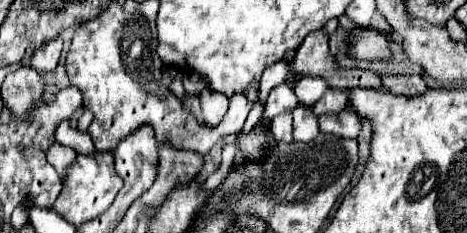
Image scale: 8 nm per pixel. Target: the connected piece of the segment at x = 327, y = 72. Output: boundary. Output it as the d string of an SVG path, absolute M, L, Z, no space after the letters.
M314 30L308 34L298 48L296 58L290 62L292 70L302 76L320 76L326 80L328 88L354 88L354 86L368 86L380 90L380 78L372 70L360 68L340 68L336 58L328 50L328 34L324 30Z

